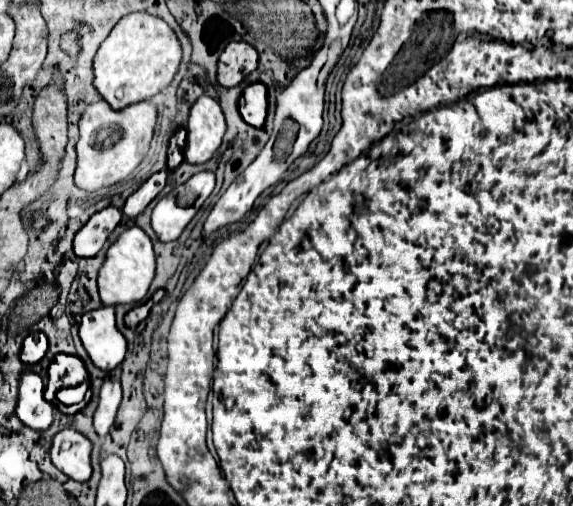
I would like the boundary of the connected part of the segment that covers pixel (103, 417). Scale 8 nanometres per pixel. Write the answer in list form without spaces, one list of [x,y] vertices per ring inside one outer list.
[[[113,380],[105,382],[99,398],[101,400],[99,400],[99,406],[97,406],[97,412],[93,418],[93,426],[99,436],[105,436],[109,432],[109,428],[115,424],[115,416],[117,416],[119,404],[121,404],[121,384],[113,382]]]

